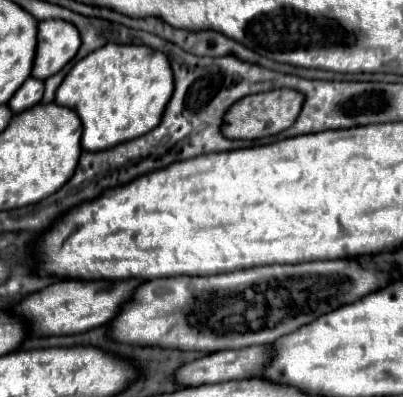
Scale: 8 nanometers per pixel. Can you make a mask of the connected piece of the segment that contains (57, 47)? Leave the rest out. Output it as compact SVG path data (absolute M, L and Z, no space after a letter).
M67 20L39 22L39 44L33 64L33 78L45 80L57 74L79 50L81 34Z

